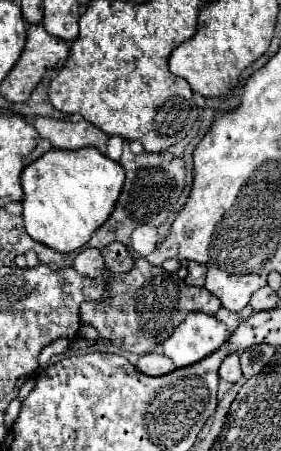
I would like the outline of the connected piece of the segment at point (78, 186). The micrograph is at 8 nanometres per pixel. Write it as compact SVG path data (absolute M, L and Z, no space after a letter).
M83 147L79 151L61 151L51 149L37 161L25 167L21 175L25 199L23 199L23 221L25 229L31 239L59 251L59 253L73 253L87 245L93 231L99 229L115 209L115 203L123 191L125 171L117 161L111 161L101 151L93 147Z

